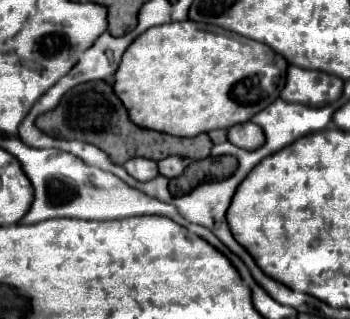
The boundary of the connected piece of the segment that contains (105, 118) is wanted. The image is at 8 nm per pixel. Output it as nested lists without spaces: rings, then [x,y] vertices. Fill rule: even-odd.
[[[93,80],[93,82],[75,86],[71,92],[67,92],[61,98],[57,108],[41,114],[35,122],[37,122],[35,126],[49,136],[59,136],[67,140],[83,140],[83,142],[91,142],[93,146],[99,146],[105,154],[109,154],[111,162],[115,164],[125,164],[129,158],[135,158],[135,156],[155,158],[155,160],[163,160],[167,156],[179,156],[185,160],[201,160],[201,158],[207,158],[213,148],[213,142],[209,140],[207,134],[199,134],[195,138],[175,138],[175,136],[167,136],[167,134],[159,134],[159,132],[143,130],[135,126],[129,120],[123,104],[115,96],[111,84],[103,80]]]

